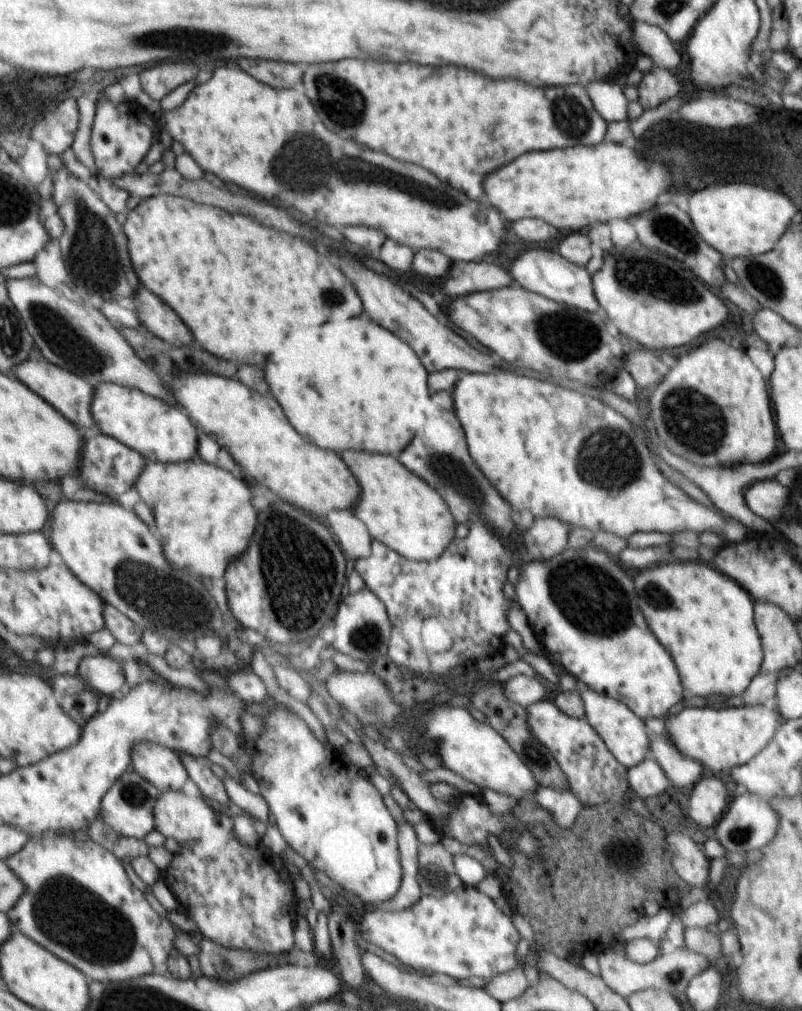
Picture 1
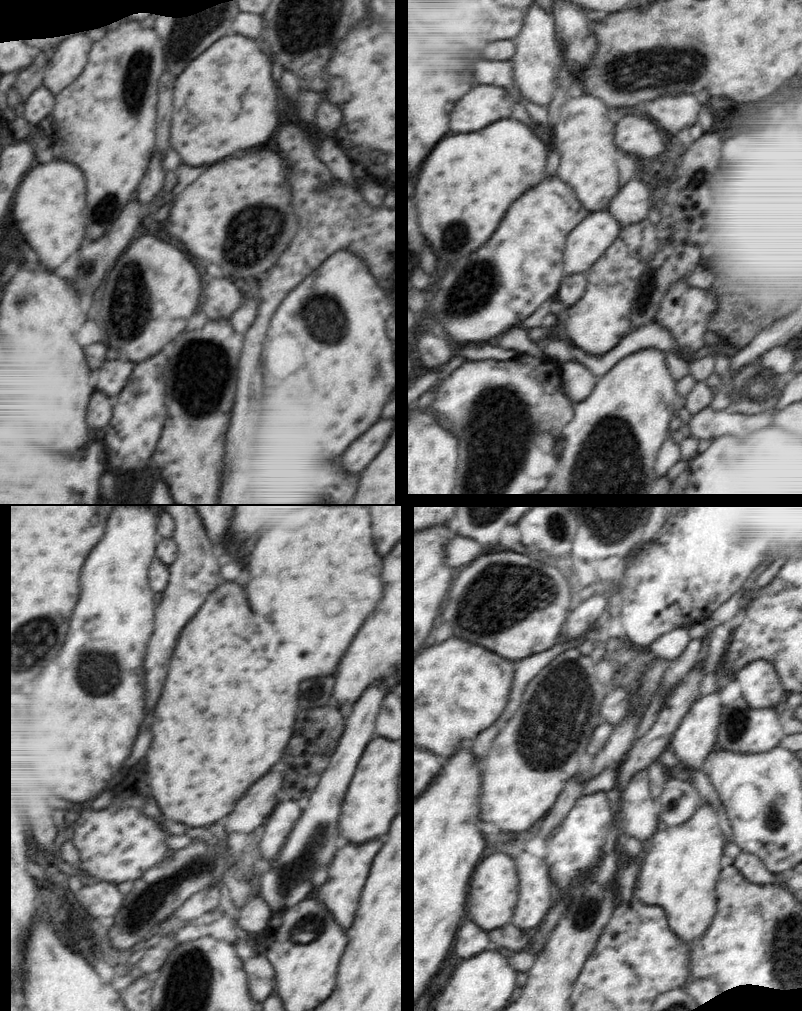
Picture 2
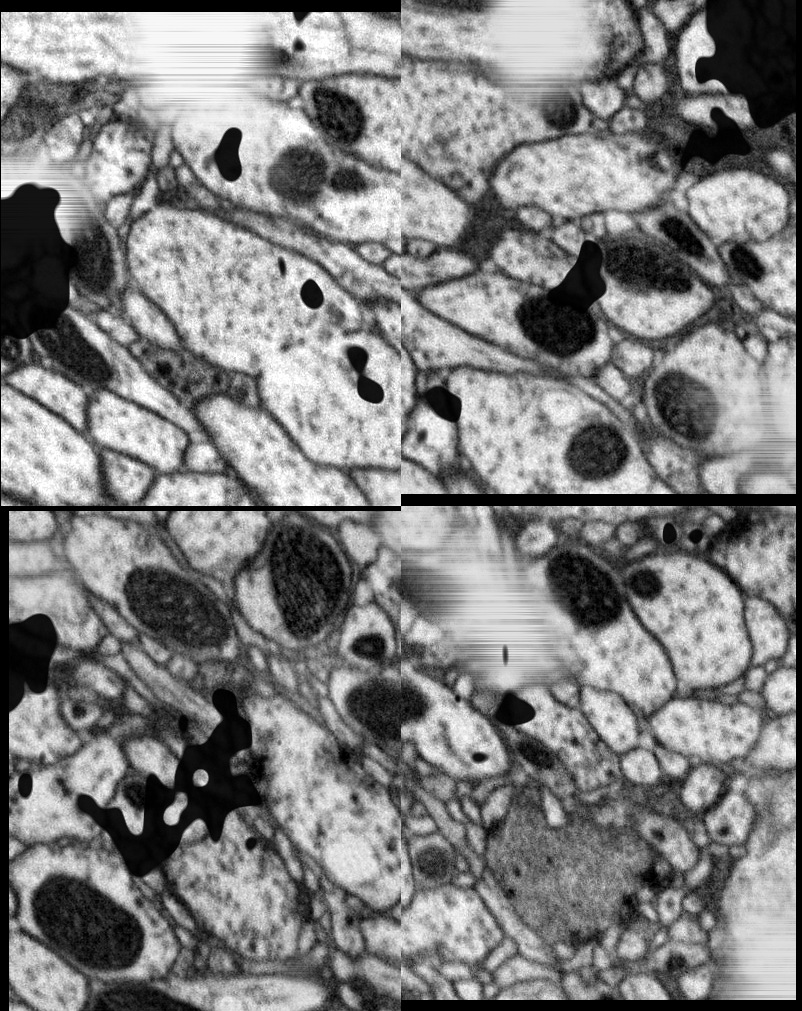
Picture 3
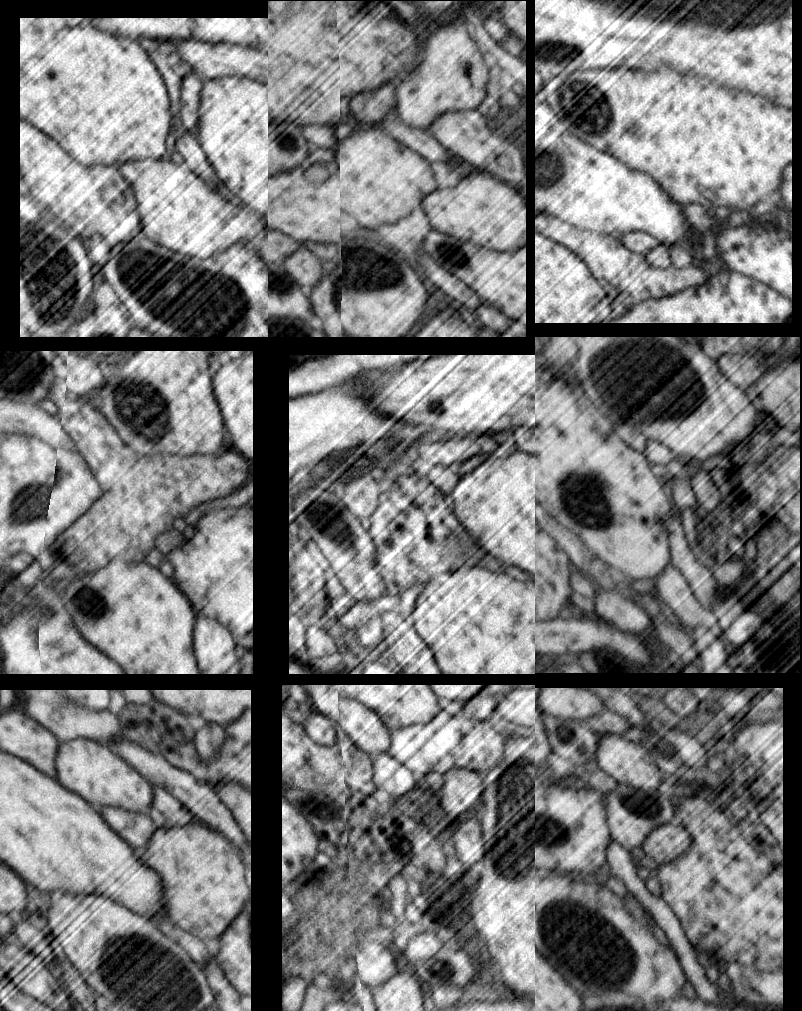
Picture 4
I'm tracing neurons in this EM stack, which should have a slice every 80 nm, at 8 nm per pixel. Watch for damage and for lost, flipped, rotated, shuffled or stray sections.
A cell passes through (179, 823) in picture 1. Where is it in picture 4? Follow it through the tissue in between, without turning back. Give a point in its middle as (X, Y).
(672, 840)

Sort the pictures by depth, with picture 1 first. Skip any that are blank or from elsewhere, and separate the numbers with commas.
1, 3, 2, 4

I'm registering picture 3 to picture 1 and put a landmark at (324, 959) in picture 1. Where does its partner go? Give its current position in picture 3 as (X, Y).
(333, 964)

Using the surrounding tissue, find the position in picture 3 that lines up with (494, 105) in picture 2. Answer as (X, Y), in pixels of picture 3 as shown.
(761, 649)

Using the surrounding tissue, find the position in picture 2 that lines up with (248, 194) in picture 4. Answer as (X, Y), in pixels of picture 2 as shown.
(373, 411)

